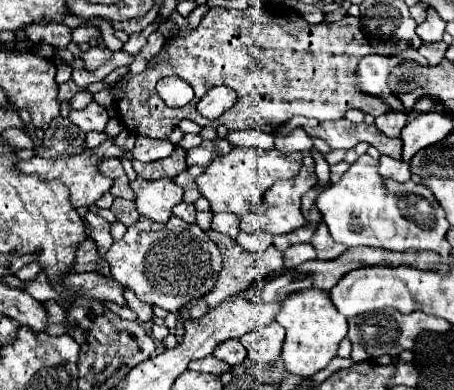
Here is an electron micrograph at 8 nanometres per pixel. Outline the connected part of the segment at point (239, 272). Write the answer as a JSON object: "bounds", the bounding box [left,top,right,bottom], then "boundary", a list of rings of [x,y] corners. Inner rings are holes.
{"bounds":[205,229,283,307],"boundary":[[[211,229],[205,231],[205,233],[207,233],[207,237],[211,237],[211,241],[219,247],[219,251],[221,251],[221,255],[223,255],[223,269],[219,271],[219,279],[217,279],[215,287],[205,295],[205,301],[207,301],[209,307],[219,305],[227,295],[231,295],[231,293],[235,293],[235,291],[241,291],[241,289],[245,289],[245,287],[249,287],[255,279],[265,277],[265,275],[271,275],[271,273],[275,273],[277,269],[283,267],[281,251],[277,251],[275,247],[269,247],[269,249],[263,251],[263,253],[251,253],[251,251],[243,249],[237,241],[227,239],[227,237],[211,231]]]}

